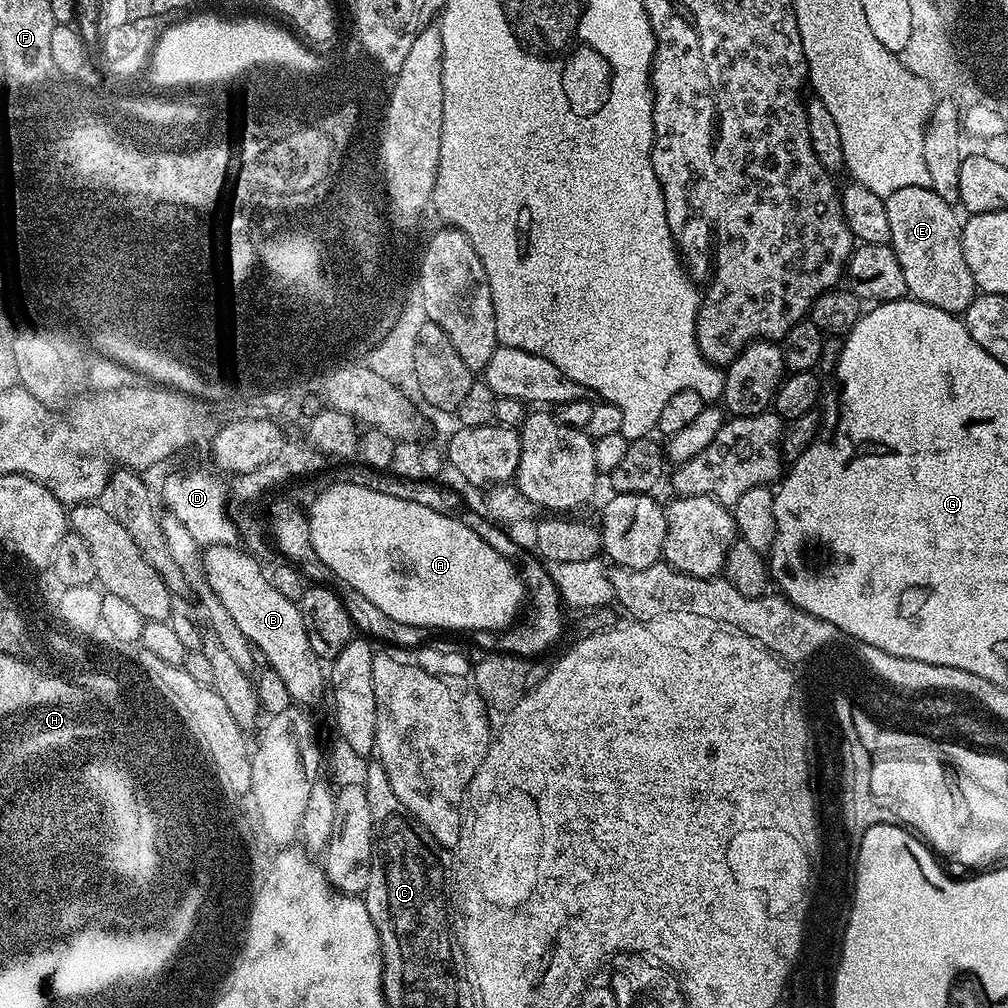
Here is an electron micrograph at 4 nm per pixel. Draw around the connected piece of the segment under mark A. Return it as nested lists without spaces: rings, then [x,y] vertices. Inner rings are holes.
[[[332,482],[328,486],[329,488],[325,492],[320,492],[317,496],[315,493],[314,499],[307,509],[310,546],[314,546],[314,554],[318,554],[318,558],[322,558],[322,562],[326,566],[330,566],[330,570],[334,570],[334,574],[338,574],[340,583],[354,586],[354,590],[359,590],[368,601],[374,602],[374,606],[378,606],[378,610],[382,610],[382,614],[394,618],[394,622],[402,622],[408,626],[426,627],[431,630],[449,628],[452,632],[496,632],[496,634],[500,634],[511,629],[517,623],[516,615],[519,614],[520,607],[523,609],[526,604],[526,591],[521,569],[508,561],[502,554],[498,554],[490,542],[484,542],[478,538],[478,535],[470,530],[469,526],[463,524],[459,515],[448,516],[449,514],[445,514],[443,511],[424,506],[422,502],[406,501],[403,498],[394,497],[391,493],[378,493],[367,488],[366,485],[358,485],[355,482]]]

